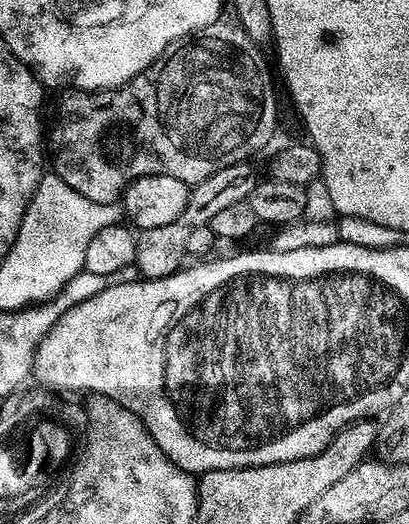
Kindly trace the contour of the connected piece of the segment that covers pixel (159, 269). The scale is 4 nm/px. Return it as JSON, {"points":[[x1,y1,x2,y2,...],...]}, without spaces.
{"points":[[250,161,238,162,229,168,221,168,221,172,213,172,204,182,194,183,187,195,187,207,173,224,161,224,161,228,149,228,137,237,135,267,144,279,168,278,184,265,183,258,188,257,187,241,189,232,198,226,206,226,221,212,221,208,229,208,229,204,246,202,251,197,257,181,255,170]]}

